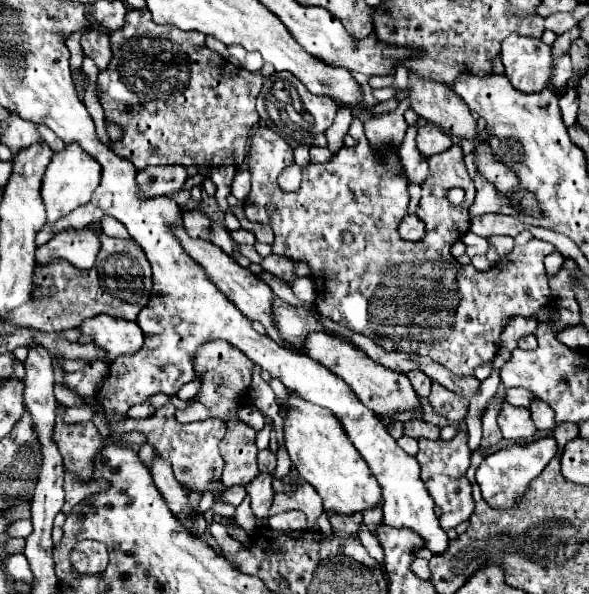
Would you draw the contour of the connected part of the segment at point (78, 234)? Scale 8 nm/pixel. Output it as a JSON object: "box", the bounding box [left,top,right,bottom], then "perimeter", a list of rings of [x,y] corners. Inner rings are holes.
{"box":[35,228,99,268],"perimeter":[[[89,228],[63,230],[35,252],[35,266],[45,266],[53,258],[63,258],[79,268],[91,268],[99,252],[99,238]]]}

